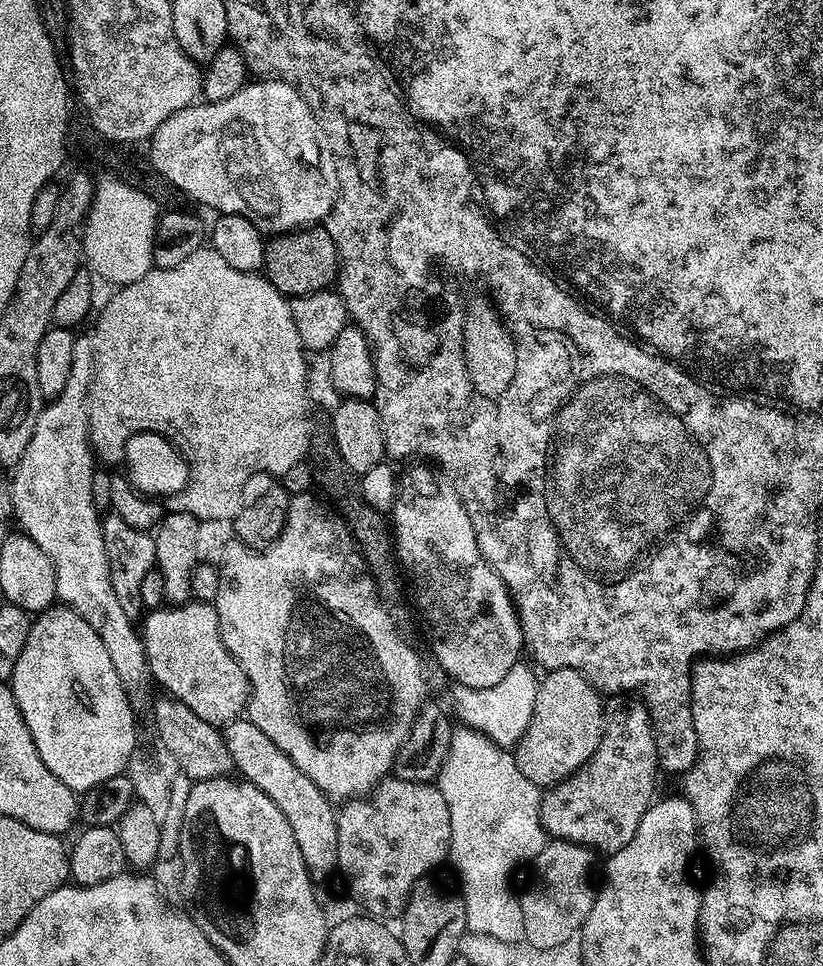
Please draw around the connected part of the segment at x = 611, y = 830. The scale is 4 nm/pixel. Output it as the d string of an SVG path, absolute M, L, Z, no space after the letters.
M612 694L606 700L606 719L604 733L598 742L598 750L590 754L588 761L577 772L572 773L558 784L551 785L543 793L540 802L540 820L549 837L557 840L570 840L574 844L583 844L593 850L601 848L604 854L616 852L638 830L642 814L654 803L656 792L656 772L660 768L660 759L656 753L656 732L648 706L643 699L632 694Z

